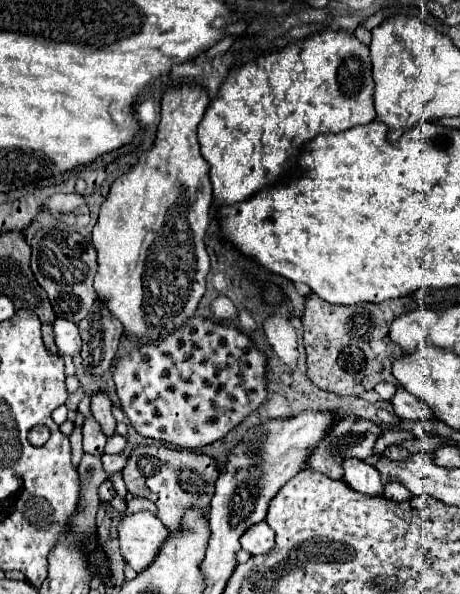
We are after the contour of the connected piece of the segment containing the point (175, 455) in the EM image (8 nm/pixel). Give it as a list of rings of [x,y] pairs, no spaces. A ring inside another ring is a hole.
[[[165,443],[137,447],[121,473],[131,495],[145,497],[157,505],[157,517],[169,531],[181,529],[183,511],[187,507],[199,507],[203,511],[209,507],[213,485],[219,477],[219,469],[211,457],[185,449],[171,449]]]

